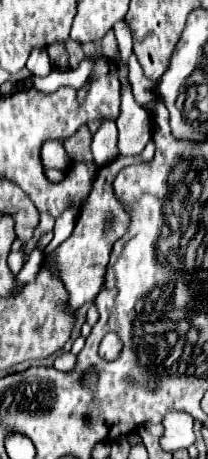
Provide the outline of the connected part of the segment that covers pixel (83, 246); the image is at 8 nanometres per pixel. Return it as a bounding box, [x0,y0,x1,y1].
[43,141,155,313]

